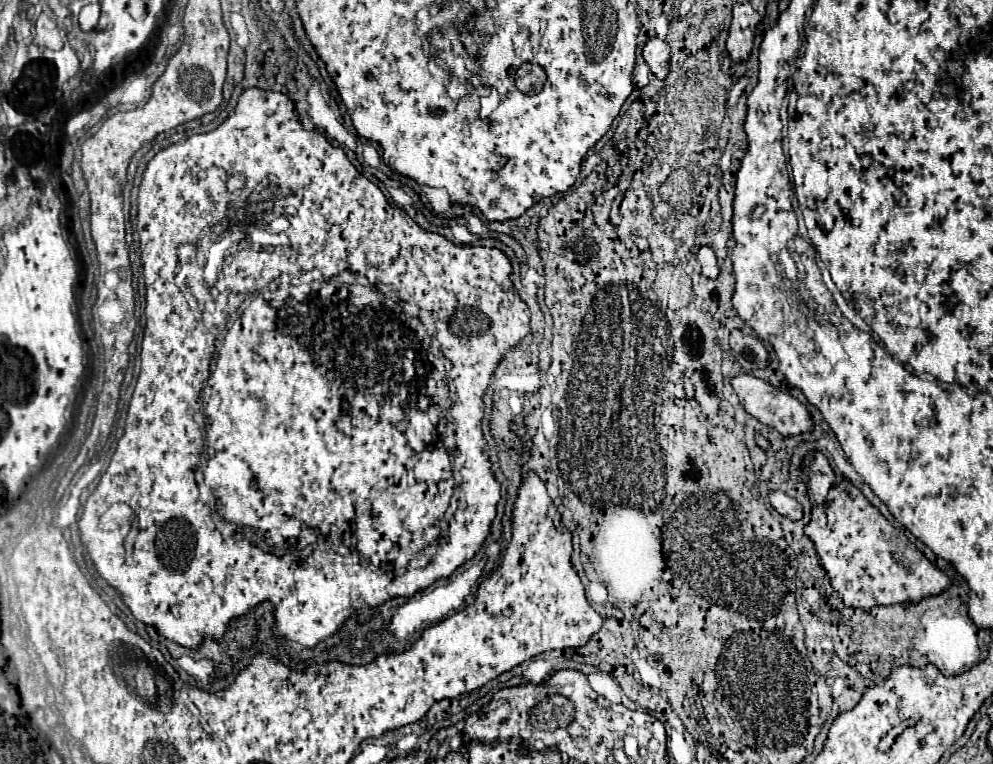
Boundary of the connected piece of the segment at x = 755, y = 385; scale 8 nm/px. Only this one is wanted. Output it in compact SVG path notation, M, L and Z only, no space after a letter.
M738 374L732 378L732 388L740 398L740 404L746 408L748 414L752 414L754 418L758 418L760 422L776 428L782 436L788 434L802 434L806 430L812 430L812 420L808 416L808 410L788 392L782 392L778 388L774 388L772 384L752 376L752 374Z

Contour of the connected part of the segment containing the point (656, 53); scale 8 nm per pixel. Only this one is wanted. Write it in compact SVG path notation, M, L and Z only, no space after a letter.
M660 38L648 40L644 50L642 50L642 56L644 56L646 64L650 66L650 70L652 70L652 74L656 78L664 80L668 76L668 70L670 70L668 68L670 66L668 64L670 62L670 48L668 48L668 44L664 40L660 40Z

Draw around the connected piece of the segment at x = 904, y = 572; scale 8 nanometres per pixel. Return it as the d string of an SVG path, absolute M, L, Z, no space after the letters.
M844 480L844 488L846 494L842 486L832 484L828 498L822 506L812 508L812 520L804 526L804 534L814 542L820 564L844 606L868 612L880 604L916 604L926 596L942 594L950 586L948 576L908 540L902 528L892 526L856 486Z

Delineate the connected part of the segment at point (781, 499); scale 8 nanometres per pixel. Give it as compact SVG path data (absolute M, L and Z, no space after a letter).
M770 490L768 492L768 500L770 500L772 508L778 514L782 514L786 518L792 518L792 520L800 520L802 518L802 506L794 498L784 494L782 490Z

